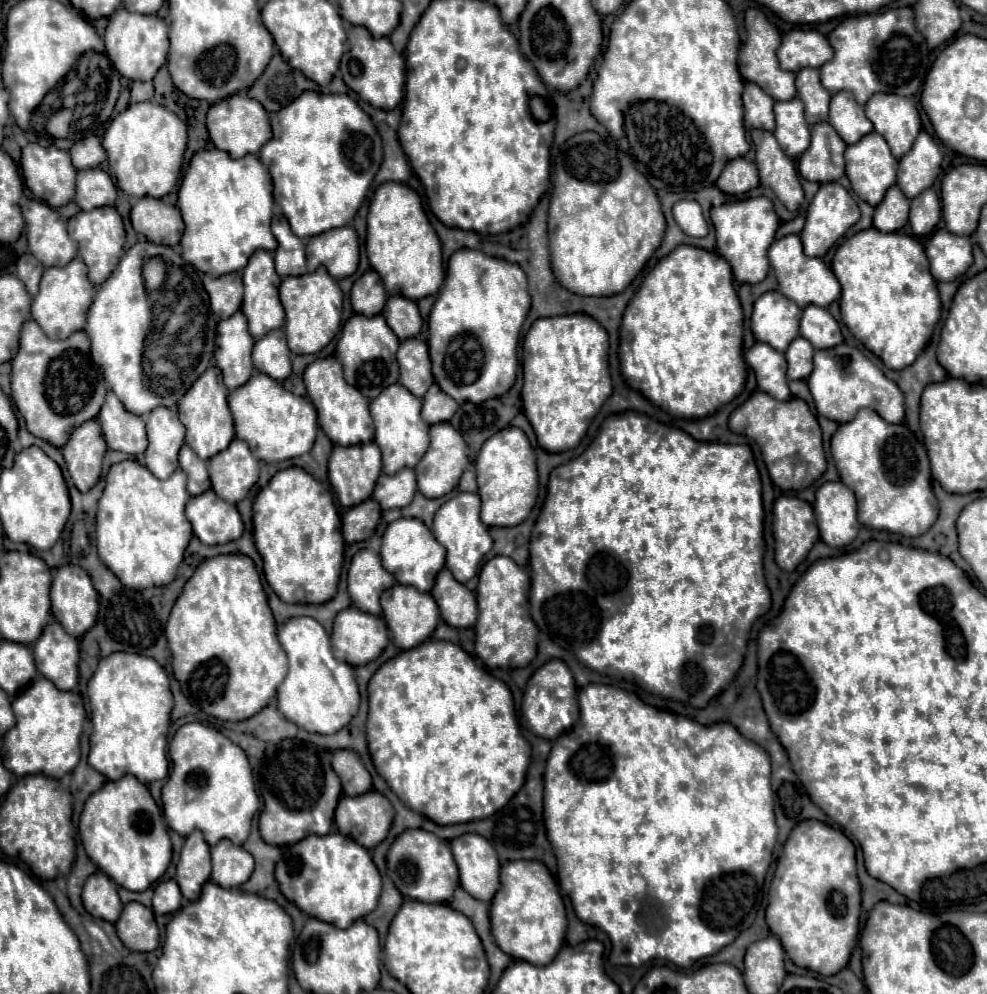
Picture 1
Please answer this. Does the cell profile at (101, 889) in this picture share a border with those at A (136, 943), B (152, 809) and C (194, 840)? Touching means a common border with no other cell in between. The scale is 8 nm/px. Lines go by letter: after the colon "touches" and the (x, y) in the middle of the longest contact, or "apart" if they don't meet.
A: touches (120, 913)
B: touches (108, 877)
C: apart

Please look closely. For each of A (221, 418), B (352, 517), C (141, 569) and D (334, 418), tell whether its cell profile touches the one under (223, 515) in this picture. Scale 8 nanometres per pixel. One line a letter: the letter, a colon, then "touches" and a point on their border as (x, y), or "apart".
A: apart
B: apart
C: touches (188, 519)
D: apart

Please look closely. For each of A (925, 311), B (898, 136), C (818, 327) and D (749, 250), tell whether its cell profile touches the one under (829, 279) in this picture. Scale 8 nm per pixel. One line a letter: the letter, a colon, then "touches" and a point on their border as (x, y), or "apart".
A: touches (837, 280)
B: apart
C: touches (816, 305)
D: touches (767, 254)

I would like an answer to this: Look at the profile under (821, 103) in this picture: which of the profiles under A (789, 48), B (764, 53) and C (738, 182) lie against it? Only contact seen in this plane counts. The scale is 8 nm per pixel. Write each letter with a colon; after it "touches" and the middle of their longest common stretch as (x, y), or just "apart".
A: touches (808, 67)
B: touches (795, 85)
C: apart

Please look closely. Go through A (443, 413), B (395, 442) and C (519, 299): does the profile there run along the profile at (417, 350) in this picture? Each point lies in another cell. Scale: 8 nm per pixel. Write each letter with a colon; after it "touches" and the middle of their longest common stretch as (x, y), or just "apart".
A: touches (427, 391)
B: touches (409, 391)
C: touches (430, 361)

